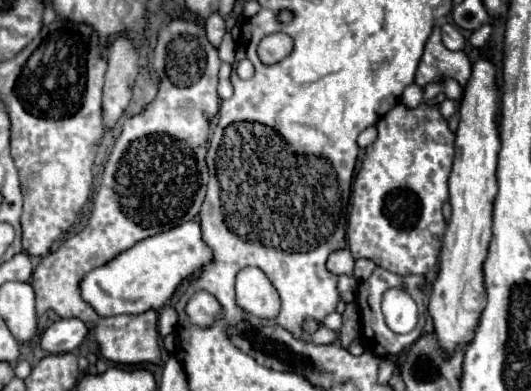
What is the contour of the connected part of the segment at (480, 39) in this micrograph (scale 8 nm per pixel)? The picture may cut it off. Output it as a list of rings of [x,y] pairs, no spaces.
[[[489,24],[483,25],[480,29],[474,31],[469,39],[471,45],[475,48],[482,48],[491,40],[492,26]]]

